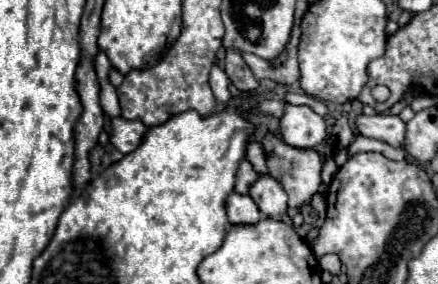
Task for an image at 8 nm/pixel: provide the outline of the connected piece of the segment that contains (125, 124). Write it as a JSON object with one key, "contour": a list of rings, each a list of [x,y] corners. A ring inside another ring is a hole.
{"contour":[[[111,118],[111,144],[121,152],[121,154],[129,154],[133,152],[145,134],[147,126],[143,122],[133,122],[133,120],[125,120],[125,118]]]}

